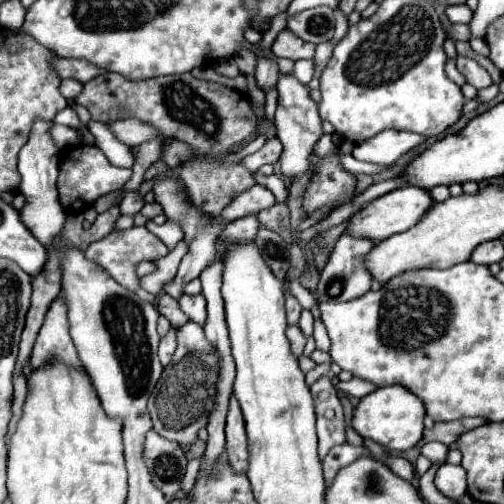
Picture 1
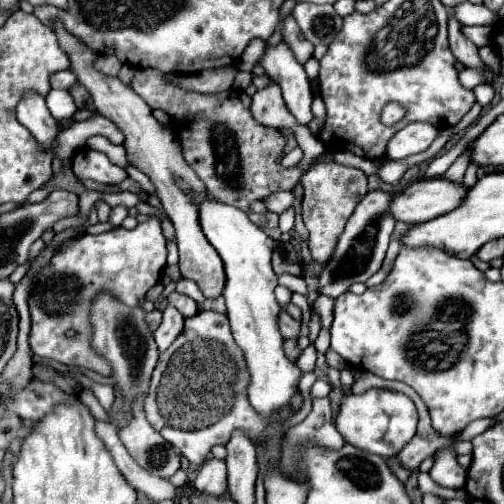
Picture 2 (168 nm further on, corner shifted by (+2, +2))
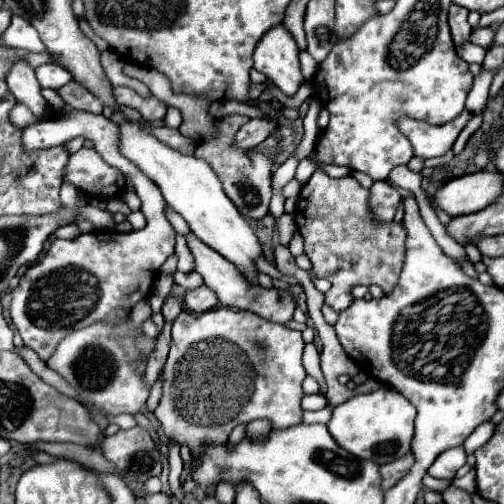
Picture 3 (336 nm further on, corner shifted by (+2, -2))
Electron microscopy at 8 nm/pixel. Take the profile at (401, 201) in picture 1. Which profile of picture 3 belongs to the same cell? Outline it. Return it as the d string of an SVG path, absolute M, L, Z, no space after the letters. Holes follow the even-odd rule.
M477 171L443 183L435 193L435 203L451 217L457 217L485 209L499 193L503 193L503 173Z

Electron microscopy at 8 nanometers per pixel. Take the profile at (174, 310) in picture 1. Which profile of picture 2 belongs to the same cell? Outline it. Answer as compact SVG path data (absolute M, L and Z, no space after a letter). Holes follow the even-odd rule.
M173 291L173 293L167 297L167 303L173 305L173 307L183 315L183 317L193 317L195 313L199 313L197 303L195 303L193 299L189 299L189 297L177 293L177 291Z

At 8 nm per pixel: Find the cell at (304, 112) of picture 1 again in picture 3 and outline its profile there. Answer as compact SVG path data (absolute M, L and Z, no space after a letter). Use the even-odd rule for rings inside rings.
M283 25L269 29L255 47L255 69L265 73L289 97L297 93L303 75L299 69L299 49Z

